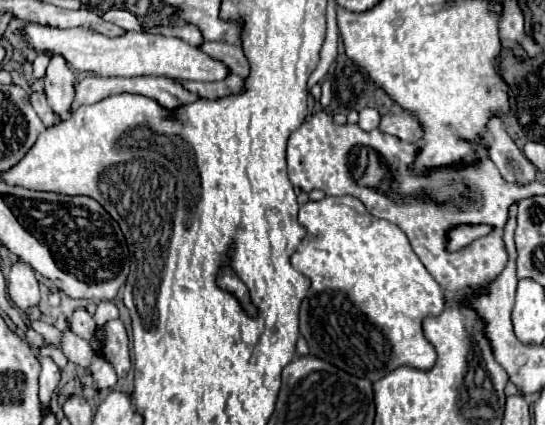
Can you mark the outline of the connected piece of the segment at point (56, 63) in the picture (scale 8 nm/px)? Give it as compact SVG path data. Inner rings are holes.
M53 56L45 76L45 94L51 110L59 116L59 120L65 120L71 114L75 84L77 84L77 78L67 66L67 62L61 56Z

